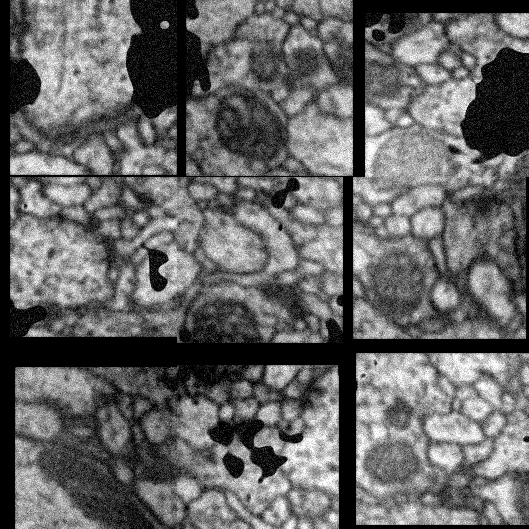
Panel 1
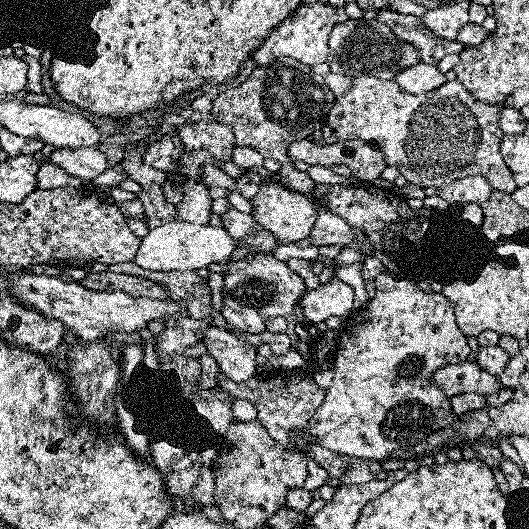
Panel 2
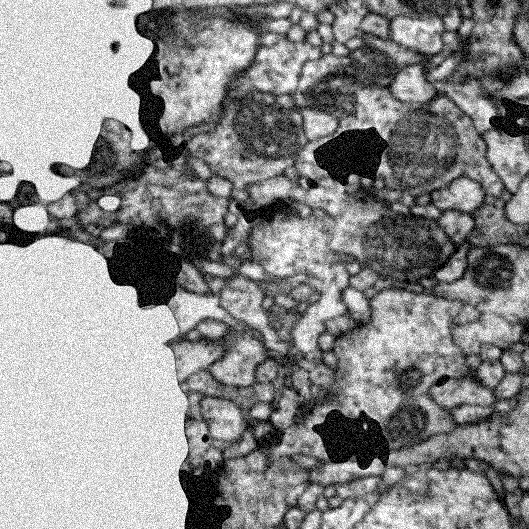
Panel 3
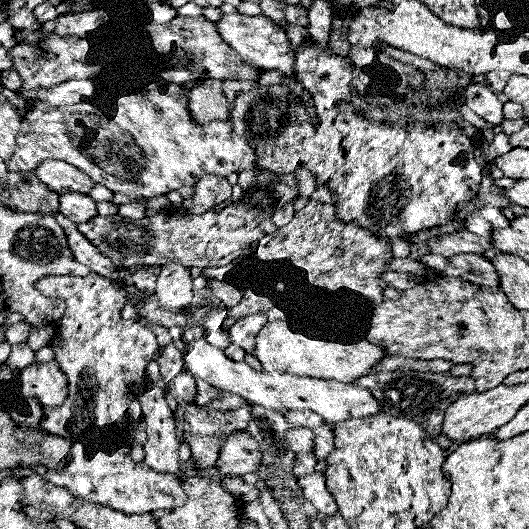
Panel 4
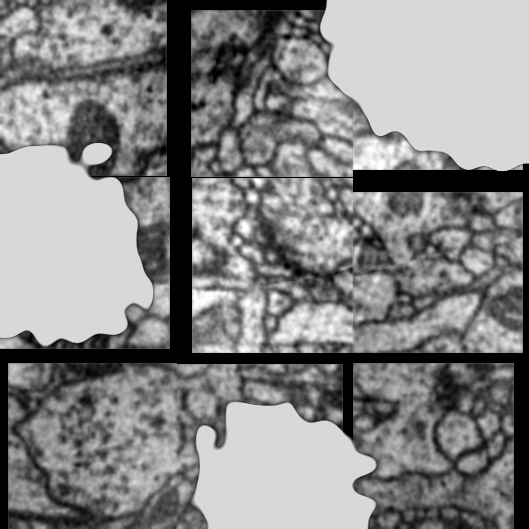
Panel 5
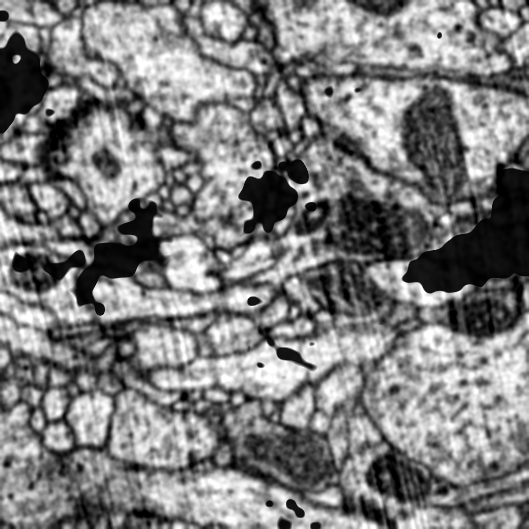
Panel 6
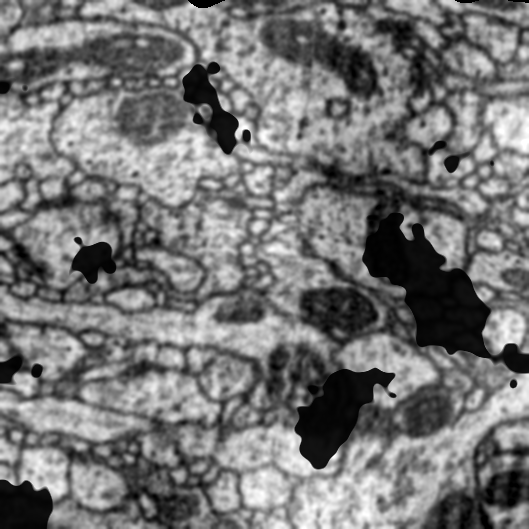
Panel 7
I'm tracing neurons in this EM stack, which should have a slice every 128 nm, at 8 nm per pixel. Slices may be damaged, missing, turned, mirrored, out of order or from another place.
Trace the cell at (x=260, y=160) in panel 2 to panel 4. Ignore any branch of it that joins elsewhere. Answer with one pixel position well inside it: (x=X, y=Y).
(x=283, y=217)

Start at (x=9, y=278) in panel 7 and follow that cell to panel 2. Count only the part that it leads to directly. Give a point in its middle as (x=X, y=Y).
(x=475, y=190)

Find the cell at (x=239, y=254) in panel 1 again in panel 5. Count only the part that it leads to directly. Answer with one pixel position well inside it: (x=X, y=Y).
(x=311, y=236)

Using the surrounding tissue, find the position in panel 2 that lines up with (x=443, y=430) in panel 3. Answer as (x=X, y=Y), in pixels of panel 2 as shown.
(x=443, y=425)

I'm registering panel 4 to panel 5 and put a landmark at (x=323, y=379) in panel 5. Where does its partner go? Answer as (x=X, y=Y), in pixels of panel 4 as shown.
(x=163, y=402)

